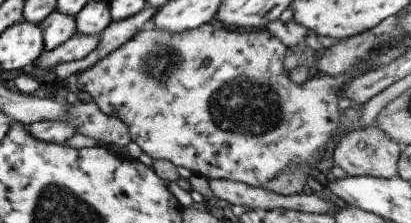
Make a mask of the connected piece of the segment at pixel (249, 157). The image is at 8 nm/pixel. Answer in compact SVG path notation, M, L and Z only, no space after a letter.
M148 23L140 32L137 32L128 42L121 44L117 50L109 52L105 58L101 58L99 62L89 66L87 70L81 70L75 76L73 85L74 91L87 92L90 98L97 104L97 108L109 116L124 122L129 129L129 140L135 142L141 151L151 157L151 160L164 158L169 160L175 166L183 166L190 170L192 174L207 179L221 178L235 182L243 182L249 186L261 187L267 181L273 180L277 173L281 173L283 169L291 166L299 166L301 163L309 163L314 166L316 162L321 160L324 148L331 138L331 133L337 129L339 125L339 108L337 108L337 100L341 83L345 83L347 79L361 75L367 72L367 67L361 62L357 62L351 72L343 72L335 76L317 74L314 78L308 78L302 84L296 84L289 79L288 72L282 67L282 56L285 56L288 48L279 43L272 35L265 30L257 31L231 31L229 28L221 28L214 23L205 23L194 30L187 30L182 34L170 34L166 31L155 31L155 26Z

